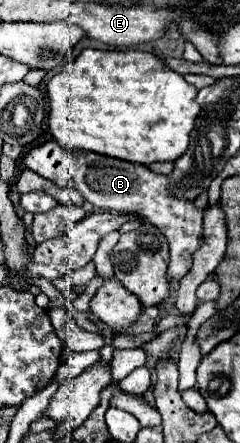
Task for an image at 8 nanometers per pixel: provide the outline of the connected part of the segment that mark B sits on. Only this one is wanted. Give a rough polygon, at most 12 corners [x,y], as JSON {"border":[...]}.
{"border":[[50,140],[24,166],[168,238],[170,282],[190,272],[204,210],[148,166]]}

